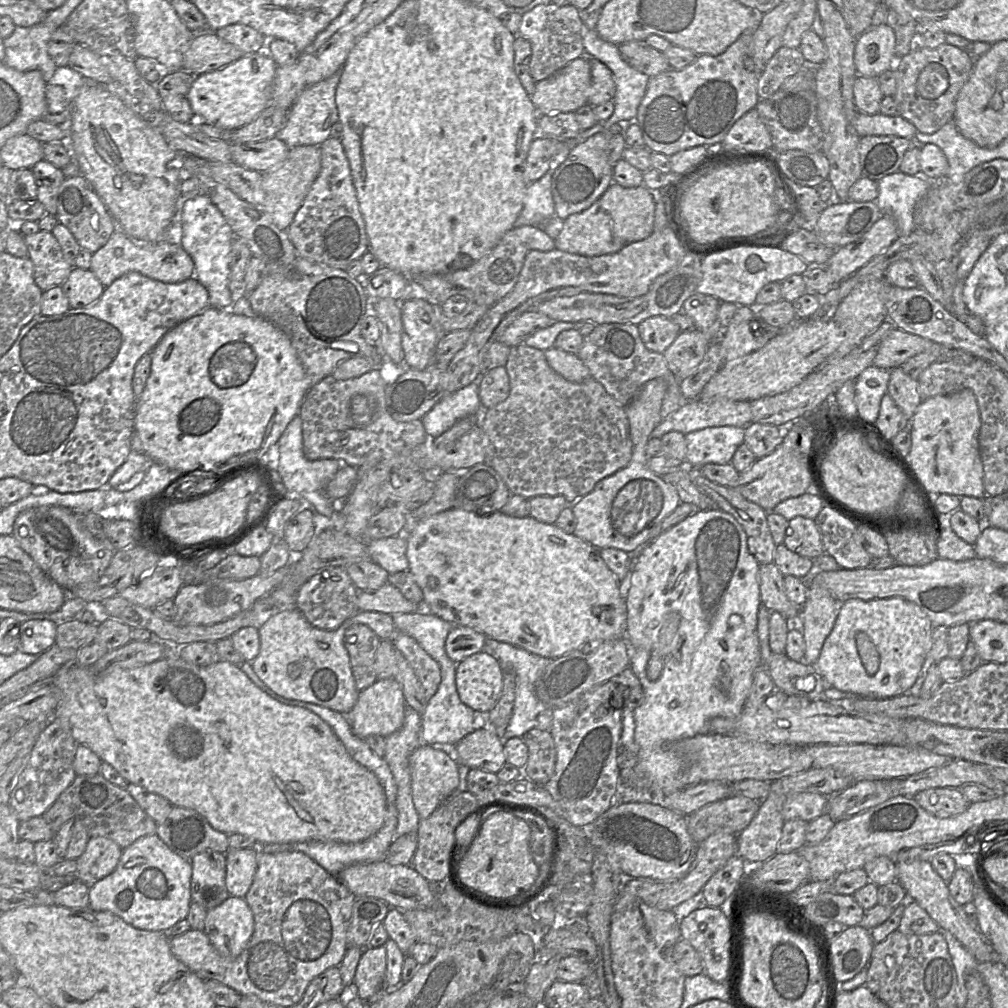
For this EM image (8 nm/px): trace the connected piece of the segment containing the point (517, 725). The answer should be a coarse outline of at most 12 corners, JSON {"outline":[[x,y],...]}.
{"outline":[[486,638],[484,651],[513,671],[513,711],[502,739],[537,727],[549,709],[535,683],[551,660]]}

